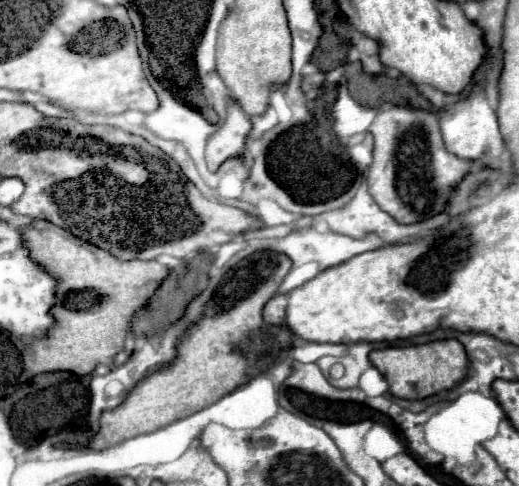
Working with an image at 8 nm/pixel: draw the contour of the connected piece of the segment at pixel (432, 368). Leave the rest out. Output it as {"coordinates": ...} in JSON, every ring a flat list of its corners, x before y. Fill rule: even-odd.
{"coordinates":[[438,340,422,346,390,346,370,352,372,364,384,374,390,384,390,392,404,400,424,400,442,390,452,390,468,374,468,354,458,340]]}

